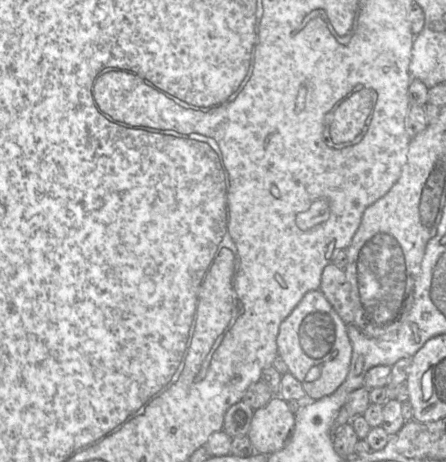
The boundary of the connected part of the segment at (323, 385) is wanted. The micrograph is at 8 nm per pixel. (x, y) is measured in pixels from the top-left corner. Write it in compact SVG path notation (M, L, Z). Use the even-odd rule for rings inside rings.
M320 290L307 292L280 324L277 348L288 372L302 384L306 396L313 400L332 394L348 375L352 345L347 325Z

